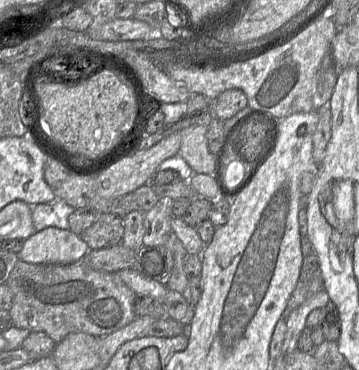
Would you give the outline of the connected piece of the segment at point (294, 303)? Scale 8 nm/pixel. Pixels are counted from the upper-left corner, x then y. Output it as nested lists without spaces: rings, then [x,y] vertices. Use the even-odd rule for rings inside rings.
[[[308,235],[302,239],[302,249],[304,253],[304,262],[300,275],[298,289],[290,299],[284,313],[283,318],[288,315],[309,298],[316,297],[325,292],[325,278],[321,268],[320,260],[315,248],[310,242]]]

